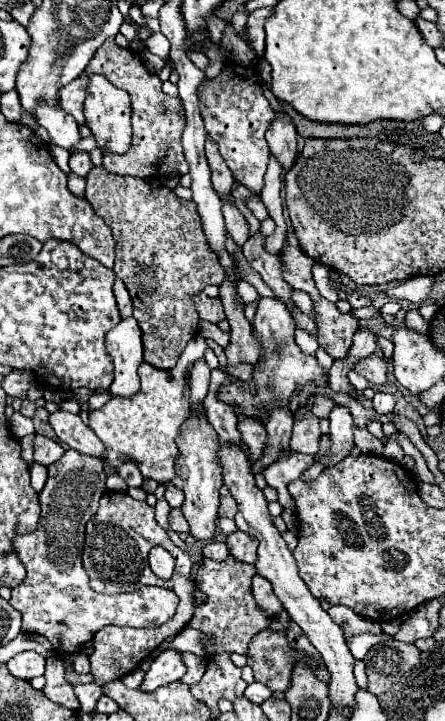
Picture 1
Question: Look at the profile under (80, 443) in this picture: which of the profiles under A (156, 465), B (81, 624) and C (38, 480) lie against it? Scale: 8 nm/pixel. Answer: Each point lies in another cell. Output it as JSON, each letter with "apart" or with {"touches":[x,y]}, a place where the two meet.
{"A":{"touches":[99,438]},"B":{"touches":[86,454]},"C":"apart"}

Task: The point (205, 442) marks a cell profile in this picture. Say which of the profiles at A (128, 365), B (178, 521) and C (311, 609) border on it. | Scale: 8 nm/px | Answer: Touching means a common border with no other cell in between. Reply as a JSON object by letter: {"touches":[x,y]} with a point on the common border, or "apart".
{"A":"apart","B":{"touches":[185,518]},"C":{"touches":[218,464]}}

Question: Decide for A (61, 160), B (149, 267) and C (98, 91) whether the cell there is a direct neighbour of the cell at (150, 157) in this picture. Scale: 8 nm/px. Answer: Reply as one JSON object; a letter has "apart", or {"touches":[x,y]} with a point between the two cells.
{"A":"apart","B":{"touches":[122,175]},"C":{"touches":[129,115]}}

